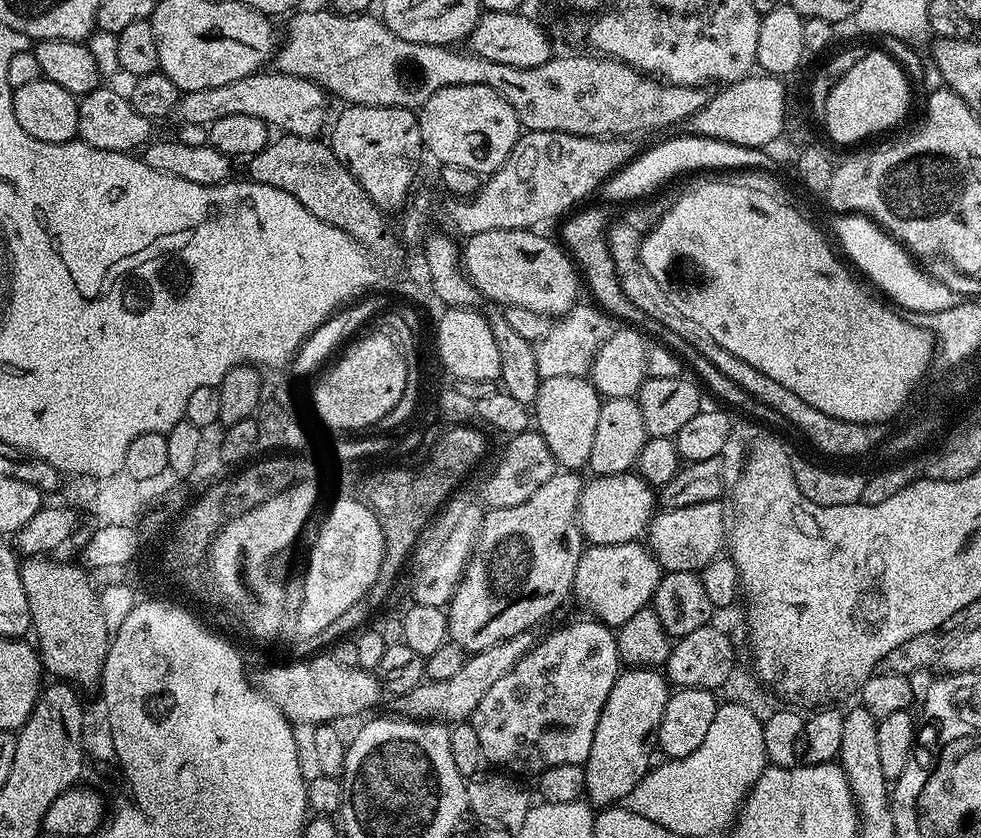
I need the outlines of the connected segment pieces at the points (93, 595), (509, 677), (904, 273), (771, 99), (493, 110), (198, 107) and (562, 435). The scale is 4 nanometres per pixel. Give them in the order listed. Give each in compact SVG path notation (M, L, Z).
M48 554L30 556L19 565L29 603L30 628L33 633L36 631L34 644L47 675L49 672L57 681L81 689L95 689L104 672L110 643L110 634L99 610L99 591L88 581L89 573L79 563L67 564L52 558Z
M595 618L587 619L576 620L565 628L556 628L545 640L537 639L532 649L510 671L502 674L502 678L498 678L486 694L482 694L470 723L474 726L474 734L478 734L481 757L492 763L489 765L512 774L539 774L554 766L584 764L590 754L599 715L622 671L615 631Z
M859 213L837 215L832 230L851 262L868 276L886 295L890 296L903 311L934 313L946 311L963 303L964 298L947 288L929 271L917 265L907 248L893 239L876 221Z
M749 74L742 80L721 87L712 101L705 103L690 118L691 131L698 136L726 140L742 147L763 149L770 146L785 131L785 117L789 111L784 97L785 81L779 76Z
M450 86L446 90L438 90L438 94L431 96L424 107L419 109L418 119L427 155L429 152L434 159L440 160L441 165L462 166L477 174L497 172L516 145L516 139L522 134L520 119L514 114L510 102L506 102L502 94L490 90L490 86Z
M261 70L226 86L210 86L210 90L183 93L175 106L174 116L180 124L210 125L229 114L250 114L263 124L290 136L319 137L324 124L325 89L315 80L282 74L275 70Z
M571 376L541 380L534 405L534 428L540 432L546 446L550 446L550 454L554 454L561 469L580 470L587 465L601 403L602 397L591 379Z

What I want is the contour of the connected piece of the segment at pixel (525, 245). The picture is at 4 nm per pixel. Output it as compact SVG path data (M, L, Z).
M515 228L514 230L490 230L467 237L462 244L464 275L471 280L477 293L488 300L497 300L500 306L512 305L536 311L547 318L560 318L577 303L576 280L578 269L572 257L559 243L539 236L539 231Z

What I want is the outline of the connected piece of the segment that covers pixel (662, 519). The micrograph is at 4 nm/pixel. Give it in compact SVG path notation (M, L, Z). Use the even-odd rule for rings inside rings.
M711 500L694 506L665 508L653 515L646 531L646 547L664 572L699 573L700 569L705 568L709 562L721 555L720 547L723 549L726 544L726 520L724 524L724 508L722 505L723 503Z

